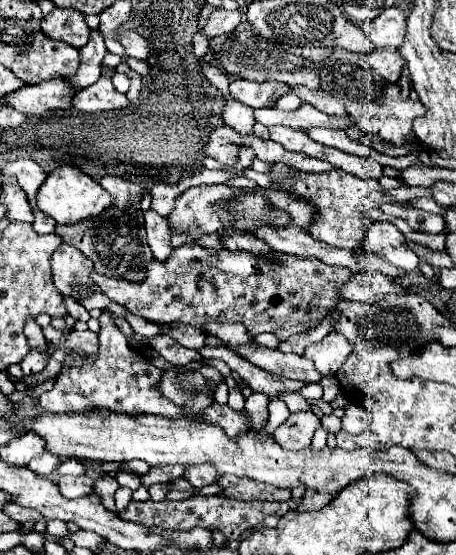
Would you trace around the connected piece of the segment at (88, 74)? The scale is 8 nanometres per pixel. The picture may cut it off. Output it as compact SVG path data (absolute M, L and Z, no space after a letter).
M92 29L88 43L80 49L80 67L78 73L74 77L68 77L70 85L74 87L74 91L80 91L92 83L96 83L100 79L100 71L102 71L102 59L108 53L102 33L98 29Z

